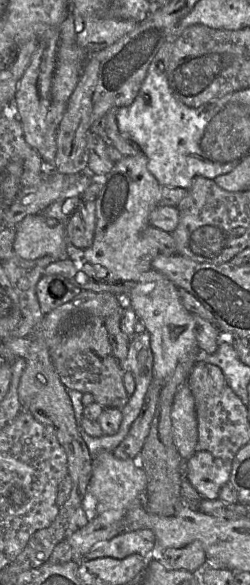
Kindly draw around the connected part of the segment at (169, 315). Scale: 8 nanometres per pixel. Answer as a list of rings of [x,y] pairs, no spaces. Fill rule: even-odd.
[[[142,152],[135,156],[126,156],[123,157],[119,162],[115,163],[109,173],[104,175],[103,177],[99,178],[99,185],[100,185],[100,192],[96,200],[96,226],[95,226],[95,232],[93,237],[93,243],[92,245],[81,251],[79,255],[77,256],[78,259],[82,262],[89,263],[91,265],[100,265],[108,270],[108,278],[113,279],[114,281],[121,282],[126,288],[128,288],[128,295],[126,299],[124,300],[125,304],[129,307],[131,307],[138,318],[139,321],[141,321],[146,331],[150,335],[150,348],[153,354],[153,382],[158,383],[160,385],[163,385],[171,378],[173,375],[175,369],[177,366],[188,360],[189,358],[196,358],[196,361],[199,360],[199,357],[201,356],[199,344],[195,336],[195,322],[194,317],[192,314],[190,314],[182,305],[180,298],[179,298],[179,289],[177,286],[175,286],[168,278],[166,278],[163,274],[156,271],[152,267],[152,261],[154,258],[156,258],[159,255],[158,249],[150,245],[146,240],[144,240],[141,237],[142,231],[150,226],[149,224],[149,215],[150,213],[159,206],[159,201],[161,198],[161,186],[158,184],[156,179],[151,175],[151,173],[148,170],[148,158],[146,155]]]

